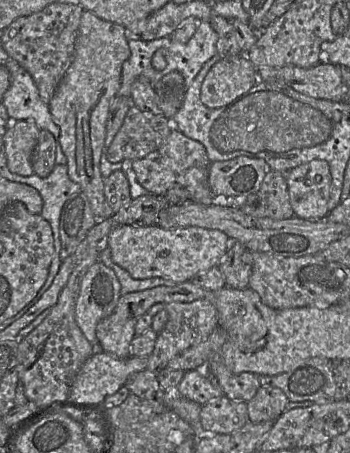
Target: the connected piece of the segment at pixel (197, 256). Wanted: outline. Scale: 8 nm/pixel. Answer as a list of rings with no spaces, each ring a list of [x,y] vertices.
[[[124,225],[108,236],[112,261],[134,279],[160,277],[175,283],[189,281],[198,273],[217,267],[224,259],[230,238],[220,230],[200,227],[164,229],[158,225],[137,227]]]

